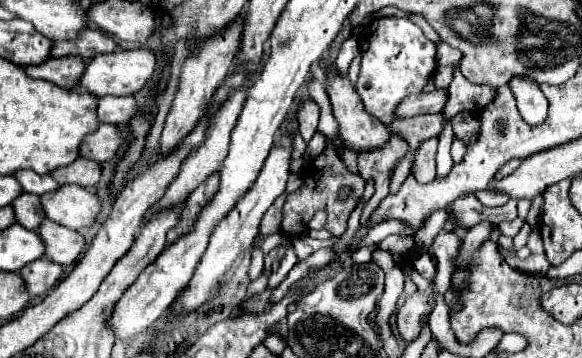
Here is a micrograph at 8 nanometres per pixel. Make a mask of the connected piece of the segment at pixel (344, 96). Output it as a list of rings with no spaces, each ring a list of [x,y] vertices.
[[[331,69],[327,73],[325,89],[327,89],[327,95],[329,95],[331,105],[333,105],[333,115],[339,121],[339,131],[341,131],[343,143],[347,143],[355,151],[367,151],[367,149],[381,147],[383,143],[389,141],[387,127],[381,121],[375,121],[375,117],[371,117],[363,109],[363,103],[359,101],[359,95],[357,95],[357,91],[355,91],[355,87],[353,87],[353,83],[349,81],[347,75],[341,75],[337,69]]]

